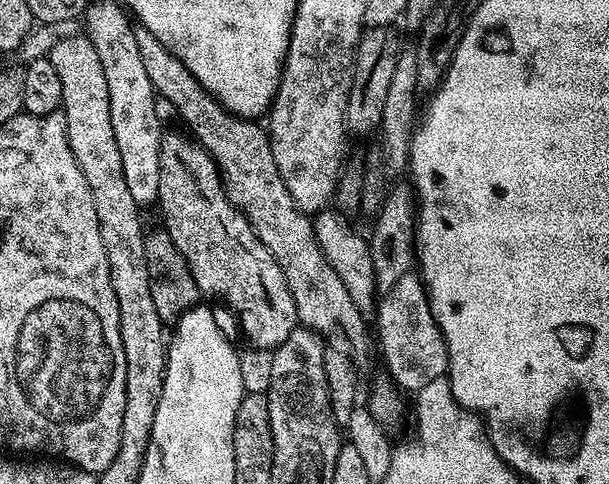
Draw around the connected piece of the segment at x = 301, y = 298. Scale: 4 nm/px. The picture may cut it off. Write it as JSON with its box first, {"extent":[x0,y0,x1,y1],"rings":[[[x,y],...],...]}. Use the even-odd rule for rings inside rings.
{"extent":[133,26,375,374],"rings":[[[137,26],[133,33],[154,93],[172,103],[192,139],[209,151],[224,173],[223,183],[230,202],[241,209],[247,222],[251,222],[259,242],[263,242],[271,258],[279,262],[279,270],[283,270],[283,278],[287,278],[287,290],[291,290],[291,298],[295,298],[298,321],[325,338],[329,338],[332,332],[338,332],[344,347],[353,357],[357,371],[365,374],[373,364],[373,354],[375,356],[374,337],[370,329],[369,332],[365,329],[366,317],[355,306],[355,302],[351,302],[347,286],[343,286],[339,274],[335,274],[331,262],[327,262],[317,241],[313,220],[297,209],[287,186],[283,186],[283,178],[279,178],[279,170],[271,154],[268,131],[262,125],[260,128],[257,120],[245,120],[225,109],[201,85],[199,78],[195,78],[195,74],[191,74],[191,70],[187,70],[187,66],[183,66],[183,62],[175,58],[171,50],[167,50],[167,46],[163,46],[163,42],[151,34],[151,30]]]}

